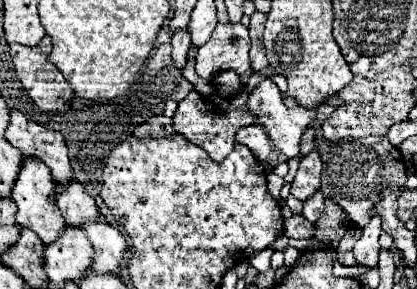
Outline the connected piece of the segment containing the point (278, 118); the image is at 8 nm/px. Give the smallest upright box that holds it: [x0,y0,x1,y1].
[248,78,316,156]

